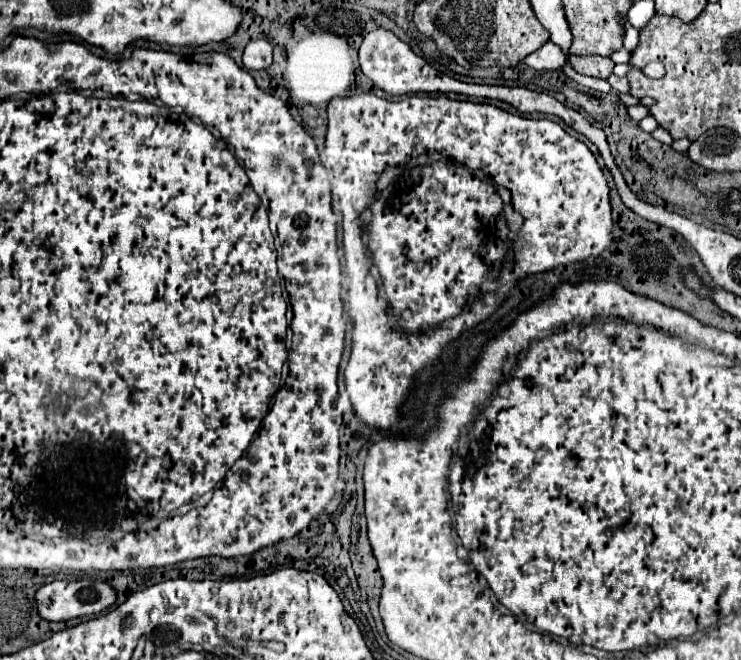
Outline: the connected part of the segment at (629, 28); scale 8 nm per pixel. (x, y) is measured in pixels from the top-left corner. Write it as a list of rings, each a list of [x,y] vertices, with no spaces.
[[[622,18],[620,22],[624,24],[624,38],[626,38],[626,44],[624,44],[624,48],[632,52],[632,50],[638,46],[638,30],[636,30],[636,28],[634,28],[634,26],[628,22],[628,18],[626,18],[626,20]]]

